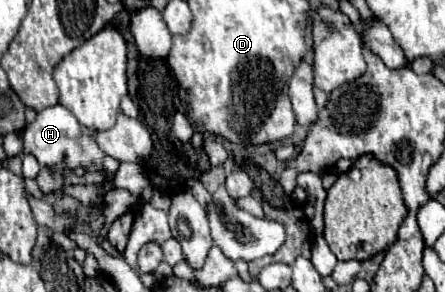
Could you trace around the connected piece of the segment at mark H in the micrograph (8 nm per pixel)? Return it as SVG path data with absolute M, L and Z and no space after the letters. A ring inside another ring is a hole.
M56 103L54 107L42 109L36 115L36 119L22 131L22 141L24 141L24 153L32 153L40 161L40 165L44 165L44 167L54 165L58 161L62 161L64 155L68 155L68 165L74 169L76 167L84 167L84 169L92 169L92 171L104 169L106 173L118 171L118 161L104 155L92 137L82 135L80 123L60 103Z

